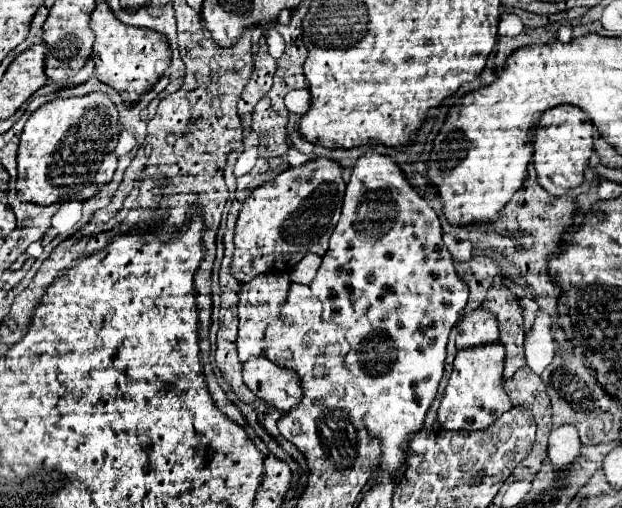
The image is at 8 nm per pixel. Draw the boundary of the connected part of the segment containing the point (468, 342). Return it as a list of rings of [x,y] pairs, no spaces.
[[[483,307],[465,313],[457,323],[457,349],[485,345],[497,339],[499,339],[497,317]]]

